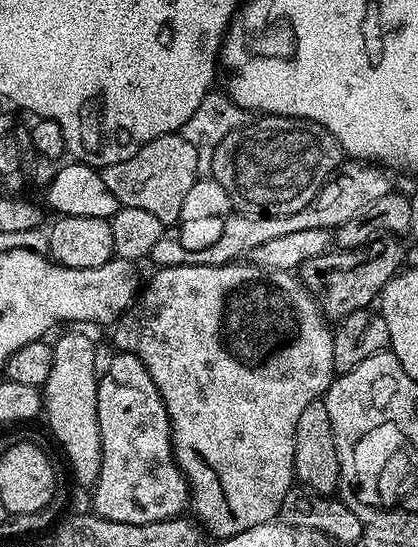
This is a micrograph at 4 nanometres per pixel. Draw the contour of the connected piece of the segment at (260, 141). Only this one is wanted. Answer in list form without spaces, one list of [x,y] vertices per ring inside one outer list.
[[[262,116],[259,117],[254,124],[249,123],[241,126],[236,131],[230,131],[228,135],[222,137],[220,143],[217,144],[216,150],[213,151],[213,158],[210,160],[211,179],[214,179],[222,186],[224,190],[228,191],[231,205],[239,212],[245,215],[269,215],[269,216],[283,216],[284,214],[296,213],[304,208],[315,197],[316,193],[323,187],[323,185],[330,179],[330,177],[337,171],[338,165],[343,163],[344,153],[341,145],[335,140],[335,136],[328,133],[324,126],[319,123],[314,123],[311,120],[296,119],[291,116]]]

